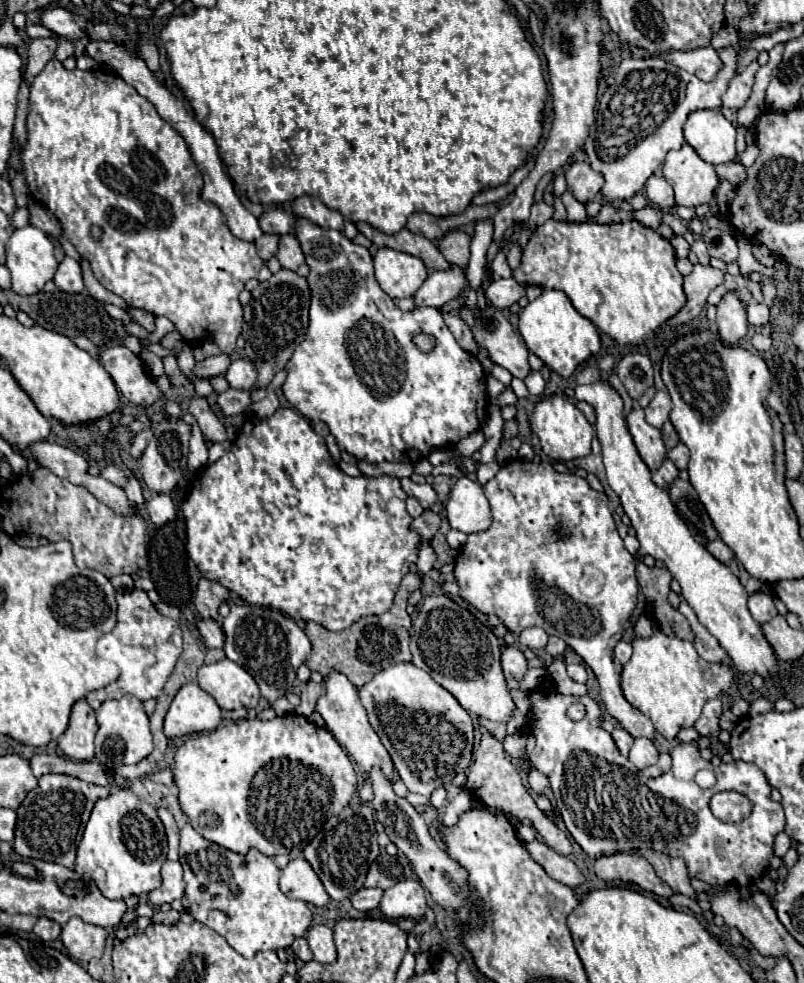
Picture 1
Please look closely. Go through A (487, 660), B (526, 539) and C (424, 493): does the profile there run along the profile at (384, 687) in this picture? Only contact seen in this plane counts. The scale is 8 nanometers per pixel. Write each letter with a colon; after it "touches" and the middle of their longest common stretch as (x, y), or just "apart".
A: touches (442, 686)
B: apart
C: apart

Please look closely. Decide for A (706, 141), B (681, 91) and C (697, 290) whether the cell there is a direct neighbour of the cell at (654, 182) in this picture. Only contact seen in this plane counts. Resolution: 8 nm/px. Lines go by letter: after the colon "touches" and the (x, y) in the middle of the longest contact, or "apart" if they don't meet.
A: apart
B: touches (648, 178)
C: apart

